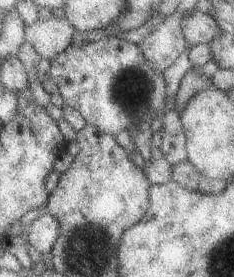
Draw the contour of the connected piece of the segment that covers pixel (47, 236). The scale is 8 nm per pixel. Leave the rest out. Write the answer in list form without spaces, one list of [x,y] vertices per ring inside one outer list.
[[[48,211],[39,215],[30,225],[27,239],[42,255],[49,256],[61,234],[59,219]]]

